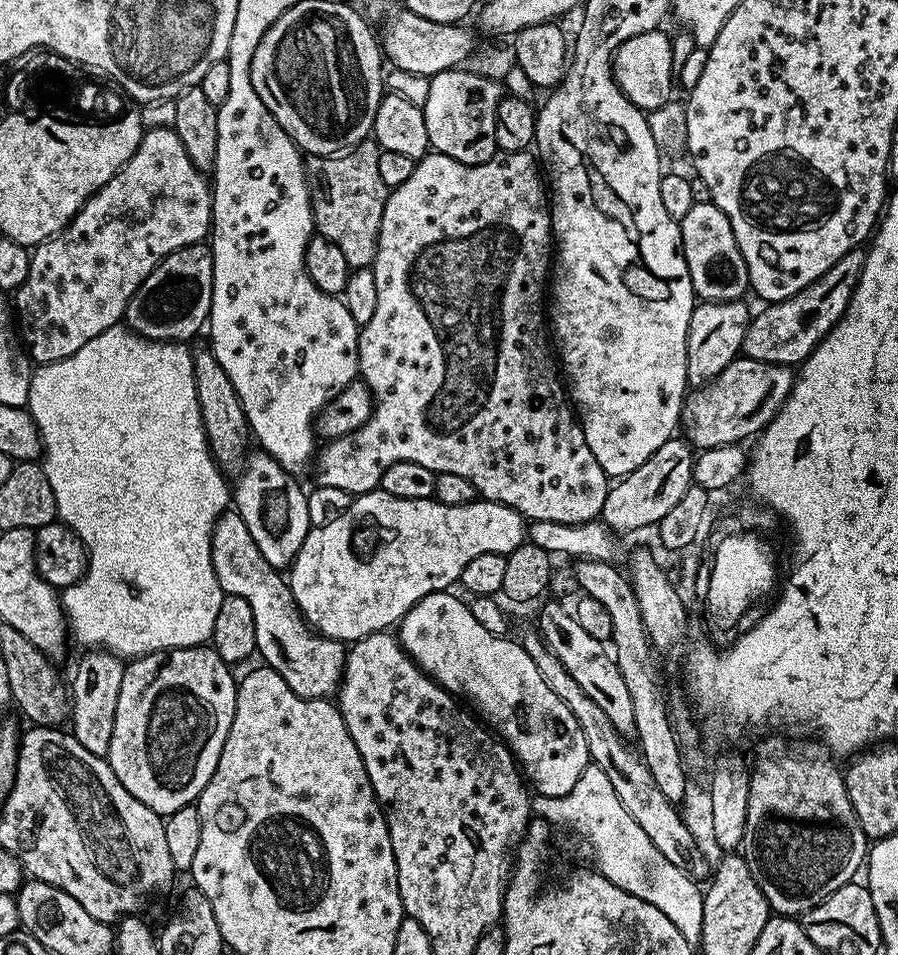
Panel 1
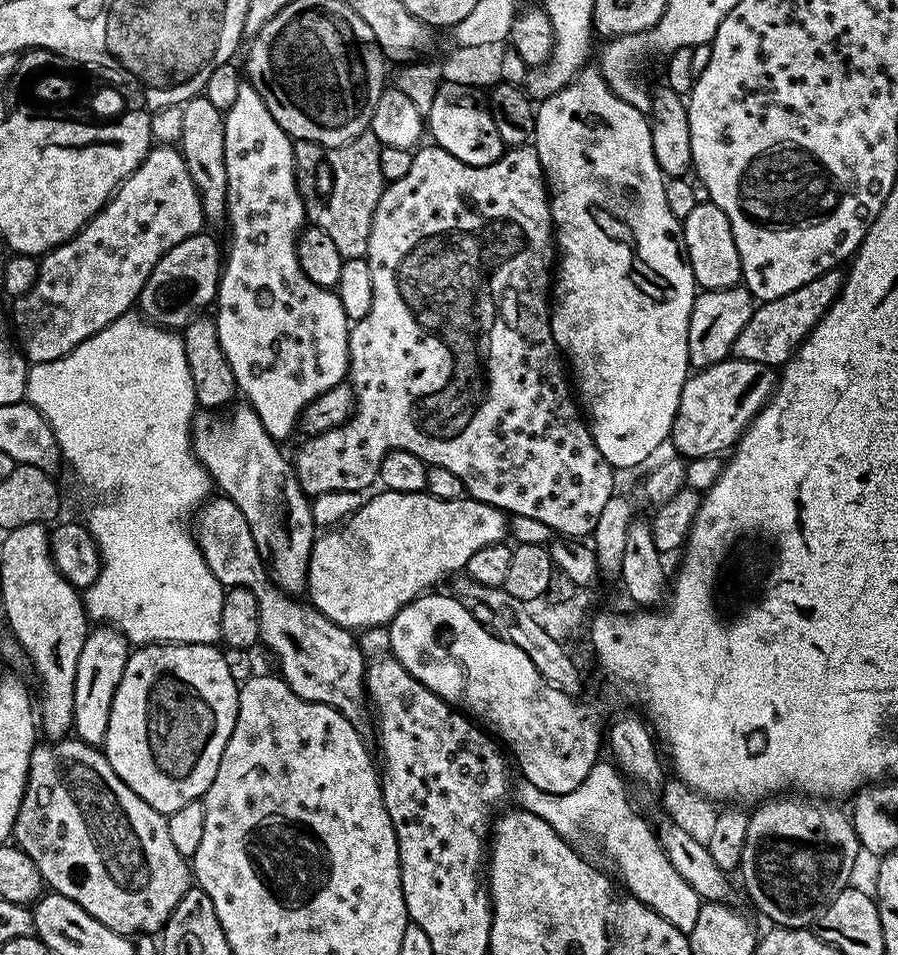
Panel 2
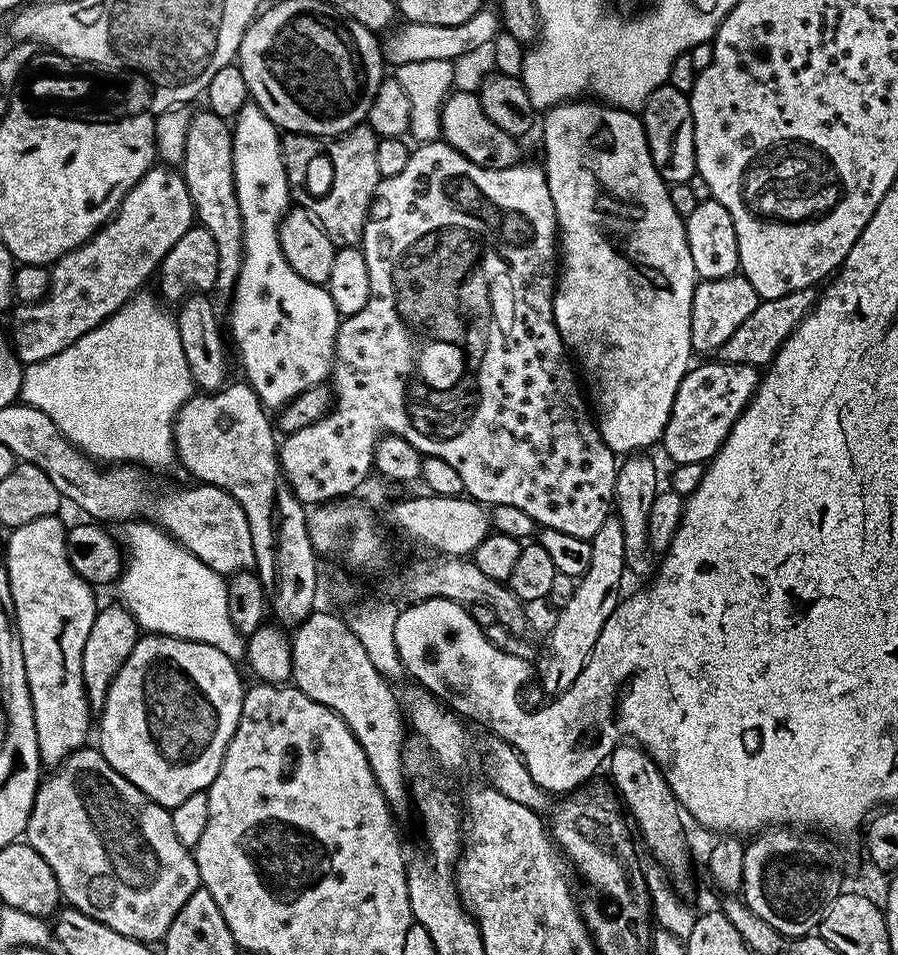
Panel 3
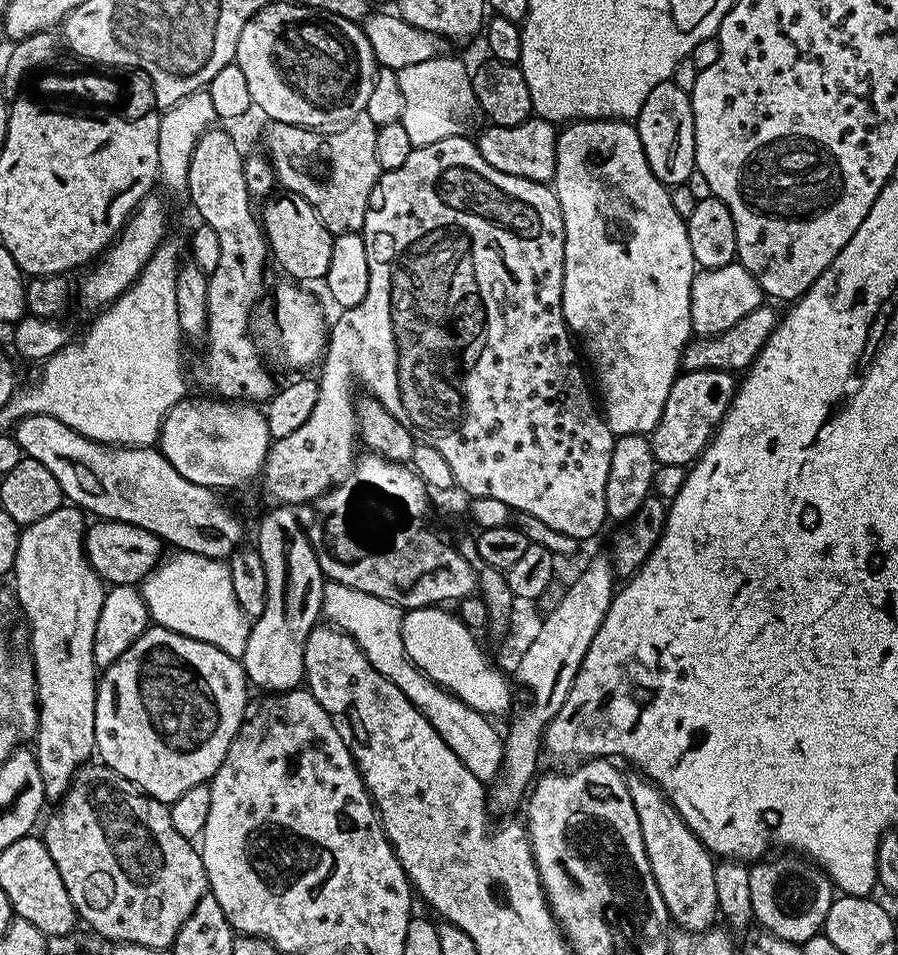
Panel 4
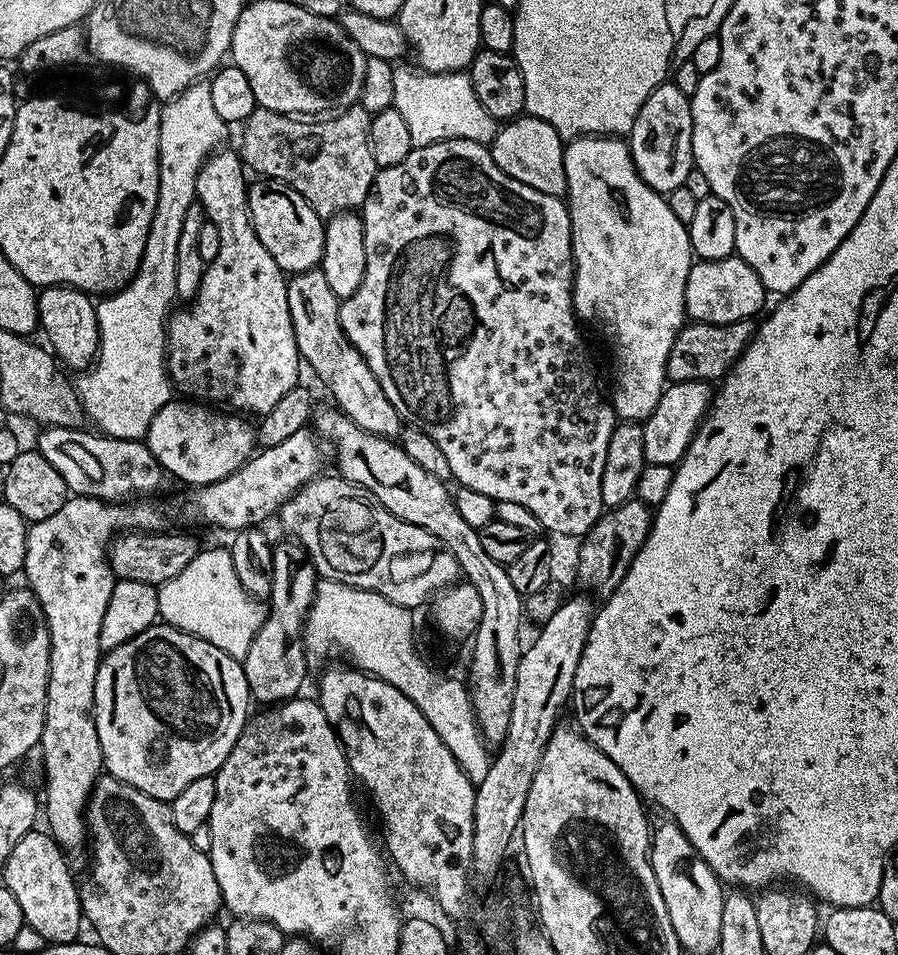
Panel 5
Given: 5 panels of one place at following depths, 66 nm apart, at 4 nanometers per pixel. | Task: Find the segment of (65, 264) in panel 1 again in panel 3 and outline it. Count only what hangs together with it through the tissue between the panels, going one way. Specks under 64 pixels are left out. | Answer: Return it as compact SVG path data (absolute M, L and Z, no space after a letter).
M153 166L126 194L120 208L104 227L98 229L82 246L70 250L51 265L48 274L48 292L43 300L20 302L11 309L12 328L10 343L21 365L37 364L78 342L82 334L97 328L102 321L110 318L120 307L141 291L148 279L153 279L166 254L194 226L196 208L192 205L190 190L186 190L183 175L172 166Z

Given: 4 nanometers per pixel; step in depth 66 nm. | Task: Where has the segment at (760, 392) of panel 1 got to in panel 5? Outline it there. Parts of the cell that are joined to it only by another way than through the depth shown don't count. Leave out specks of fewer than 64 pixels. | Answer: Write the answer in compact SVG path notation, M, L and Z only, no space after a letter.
M702 380L669 383L662 398L658 398L658 406L654 406L654 414L650 414L642 424L642 450L645 461L649 464L671 466L679 464L712 406L713 395L713 385Z

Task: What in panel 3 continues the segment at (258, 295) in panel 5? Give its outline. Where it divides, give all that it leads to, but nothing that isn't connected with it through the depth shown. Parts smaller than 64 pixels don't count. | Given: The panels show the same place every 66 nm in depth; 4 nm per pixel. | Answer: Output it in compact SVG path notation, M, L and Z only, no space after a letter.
M211 110L195 113L186 138L186 150L182 175L186 190L190 190L192 205L196 208L196 220L218 242L218 278L216 288L231 293L244 261L244 231L242 214L238 210L238 198L234 186L234 162L232 161L232 128L223 116Z

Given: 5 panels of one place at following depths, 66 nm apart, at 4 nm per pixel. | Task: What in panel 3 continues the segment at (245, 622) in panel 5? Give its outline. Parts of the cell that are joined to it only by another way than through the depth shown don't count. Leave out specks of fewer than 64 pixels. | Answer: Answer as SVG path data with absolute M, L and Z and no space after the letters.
M128 522L123 528L122 544L126 549L126 563L119 580L115 581L114 588L120 591L119 599L123 607L136 619L137 625L148 634L177 636L183 640L209 644L222 650L226 658L239 661L245 655L246 640L234 630L234 624L230 622L230 614L226 610L228 585L225 577L210 570L206 562L199 560L192 552L186 551L163 528L151 522Z

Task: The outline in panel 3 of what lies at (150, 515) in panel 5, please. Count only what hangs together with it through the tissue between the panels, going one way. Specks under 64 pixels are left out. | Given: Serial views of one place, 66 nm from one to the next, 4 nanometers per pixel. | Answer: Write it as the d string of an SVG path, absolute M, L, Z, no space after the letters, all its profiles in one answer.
M59 515L37 518L26 526L11 529L8 549L2 565L9 572L11 597L17 611L16 628L22 638L22 658L26 658L26 682L30 682L30 698L34 702L34 730L38 740L40 763L44 766L61 764L71 752L85 747L88 740L90 709L88 696L82 682L82 650L86 650L86 638L90 638L90 626L98 611L93 585L88 584L70 566L66 524Z

